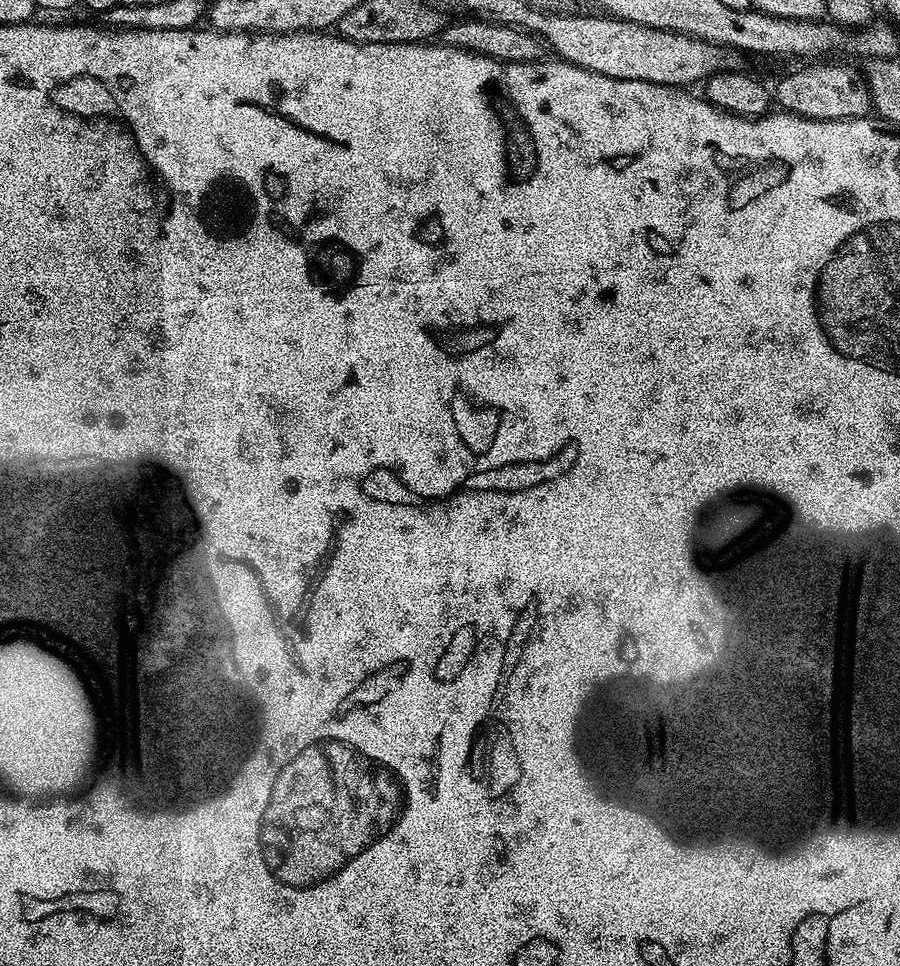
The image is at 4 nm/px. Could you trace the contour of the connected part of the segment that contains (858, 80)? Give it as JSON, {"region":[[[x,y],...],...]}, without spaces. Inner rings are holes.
{"region":[[[818,62],[816,66],[802,68],[784,76],[774,84],[774,100],[783,111],[807,120],[858,120],[873,111],[872,95],[863,75],[852,68],[832,62]]]}

